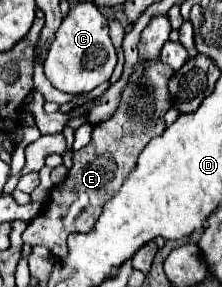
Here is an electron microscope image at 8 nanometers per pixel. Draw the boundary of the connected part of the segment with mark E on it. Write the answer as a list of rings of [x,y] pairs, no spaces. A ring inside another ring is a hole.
[[[162,62],[136,64],[136,72],[130,78],[128,88],[124,90],[116,114],[110,120],[96,124],[90,144],[72,154],[74,164],[68,172],[68,178],[60,186],[54,186],[54,194],[50,194],[44,212],[28,222],[28,228],[22,234],[24,244],[44,246],[58,260],[66,260],[68,234],[90,232],[90,228],[94,228],[106,200],[114,198],[114,192],[118,192],[122,180],[126,180],[126,176],[134,170],[136,158],[142,148],[154,136],[160,136],[164,132],[164,114],[170,110],[168,80],[172,74],[174,70]],[[72,204],[78,204],[78,208],[70,210]]]

